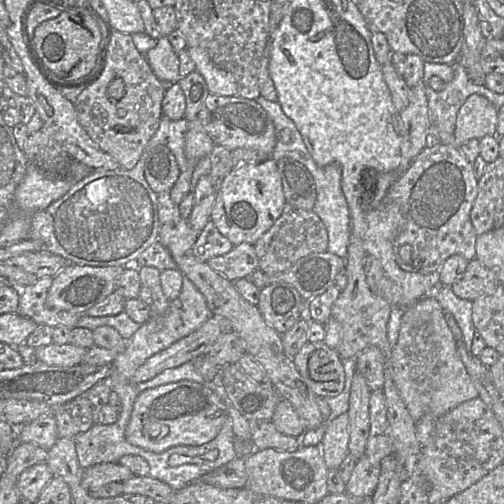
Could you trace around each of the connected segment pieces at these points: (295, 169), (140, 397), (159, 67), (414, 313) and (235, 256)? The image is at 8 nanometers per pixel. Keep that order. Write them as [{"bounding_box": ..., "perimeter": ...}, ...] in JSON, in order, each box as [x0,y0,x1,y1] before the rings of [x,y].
[{"bounding_box":[277,156,316,210],"perimeter":[[[285,156],[277,161],[286,202],[304,210],[313,210],[316,201],[314,179],[304,164]]]},{"bounding_box":[125,381,226,453],"perimeter":[[[193,381],[168,383],[137,393],[125,437],[134,446],[161,453],[175,446],[198,446],[210,442],[226,418],[226,403],[209,388]]]},{"bounding_box":[145,35,180,84],"perimeter":[[[161,35],[156,46],[145,57],[155,76],[162,82],[172,84],[180,80],[178,53],[172,48],[167,36]]]},{"bounding_box":[392,295,478,422],"perimeter":[[[433,295],[419,299],[404,310],[397,342],[392,346],[392,378],[415,422],[426,414],[438,418],[458,404],[478,396],[460,359],[445,314]]]},{"bounding_box":[206,242,259,281],"perimeter":[[[242,242],[223,254],[214,256],[206,261],[216,272],[226,279],[235,281],[240,278],[250,277],[259,268],[259,261],[252,244]]]}]

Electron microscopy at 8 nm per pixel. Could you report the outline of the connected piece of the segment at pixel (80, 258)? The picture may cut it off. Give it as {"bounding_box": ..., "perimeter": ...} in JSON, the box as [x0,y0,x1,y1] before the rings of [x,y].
{"bounding_box":[29,115,188,267],"perimeter":[[[162,115],[156,133],[149,140],[139,161],[132,169],[90,171],[61,198],[32,215],[29,239],[41,242],[43,250],[63,257],[70,264],[96,267],[131,266],[145,249],[158,241],[162,226],[157,211],[158,194],[151,189],[144,176],[145,161],[154,147],[164,145],[174,155],[180,170],[186,170],[188,159],[185,154],[185,135],[188,123],[185,118],[174,121]]]}

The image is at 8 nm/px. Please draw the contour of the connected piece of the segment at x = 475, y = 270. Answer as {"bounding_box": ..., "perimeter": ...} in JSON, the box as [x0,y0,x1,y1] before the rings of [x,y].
{"bounding_box":[451,258,499,301],"perimeter":[[[475,258],[468,262],[462,277],[451,285],[451,289],[457,297],[473,301],[492,294],[499,285],[496,274]]]}

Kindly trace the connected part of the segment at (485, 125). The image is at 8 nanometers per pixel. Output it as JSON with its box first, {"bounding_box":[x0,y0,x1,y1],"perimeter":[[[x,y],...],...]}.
{"bounding_box":[454,95,498,146],"perimeter":[[[470,95],[457,114],[454,146],[471,139],[496,136],[497,124],[498,109],[486,97]]]}

